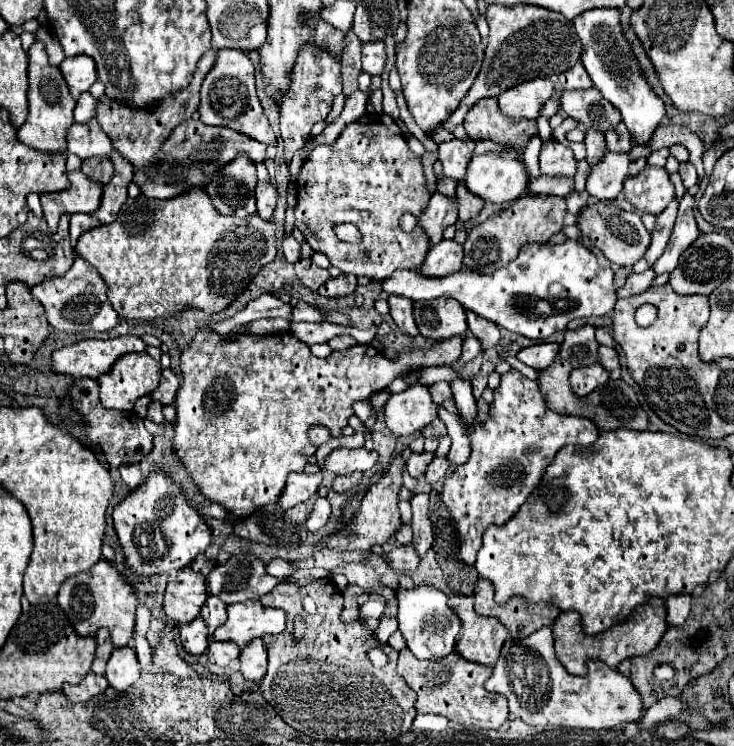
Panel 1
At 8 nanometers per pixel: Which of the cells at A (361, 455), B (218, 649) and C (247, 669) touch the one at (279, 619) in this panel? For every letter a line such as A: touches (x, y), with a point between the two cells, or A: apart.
A: apart
B: touches (229, 641)
C: touches (250, 641)

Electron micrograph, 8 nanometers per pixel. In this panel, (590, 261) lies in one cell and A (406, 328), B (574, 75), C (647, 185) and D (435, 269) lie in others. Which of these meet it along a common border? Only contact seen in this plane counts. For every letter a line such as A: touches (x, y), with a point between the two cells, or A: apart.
A: touches (401, 295)
B: apart
C: apart
D: touches (435, 277)

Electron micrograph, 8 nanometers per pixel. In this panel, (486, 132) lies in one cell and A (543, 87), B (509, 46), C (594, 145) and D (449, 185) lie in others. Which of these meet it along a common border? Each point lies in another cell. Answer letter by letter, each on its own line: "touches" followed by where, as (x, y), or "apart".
A: touches (511, 117)
B: touches (476, 103)
C: apart
D: apart

